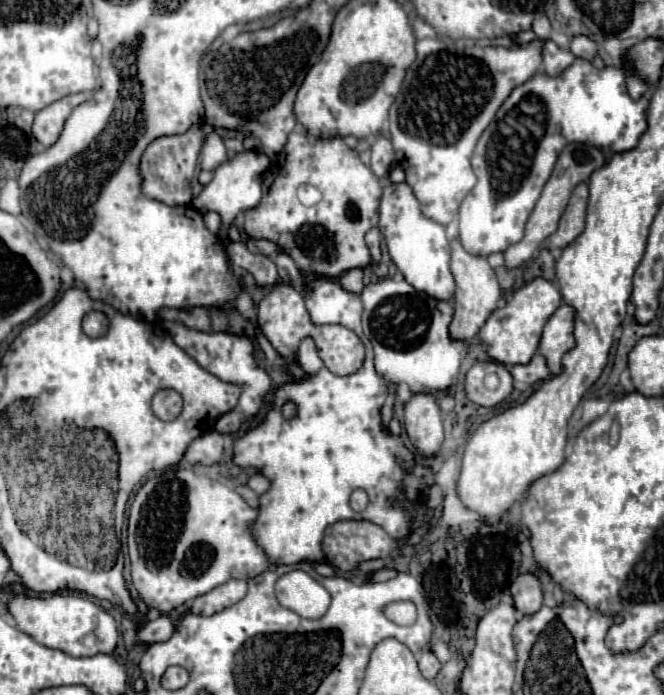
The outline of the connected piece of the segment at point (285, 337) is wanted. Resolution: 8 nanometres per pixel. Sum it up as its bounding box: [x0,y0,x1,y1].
[258,284,314,364]

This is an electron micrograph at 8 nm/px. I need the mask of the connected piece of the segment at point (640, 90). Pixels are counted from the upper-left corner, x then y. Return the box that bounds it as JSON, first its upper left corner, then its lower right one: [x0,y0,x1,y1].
[626,76,646,98]

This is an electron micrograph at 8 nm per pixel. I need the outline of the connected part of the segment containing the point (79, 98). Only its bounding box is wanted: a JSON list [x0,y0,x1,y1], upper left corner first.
[32,92,88,148]

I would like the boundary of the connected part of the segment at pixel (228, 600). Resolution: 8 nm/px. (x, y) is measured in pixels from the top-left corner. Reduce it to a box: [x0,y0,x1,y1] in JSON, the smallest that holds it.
[192,580,246,616]

